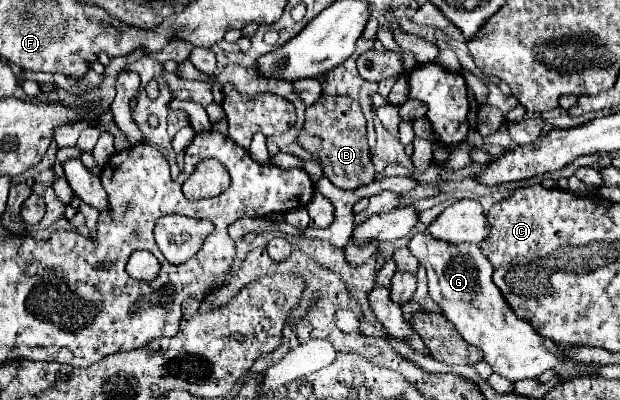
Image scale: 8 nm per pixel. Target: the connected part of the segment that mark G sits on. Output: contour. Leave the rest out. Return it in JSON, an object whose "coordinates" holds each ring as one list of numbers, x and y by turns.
{"coordinates":[[415,234,409,240,409,250,427,268,429,296,439,304,443,316,457,328,463,340,483,350,485,362,493,368,495,374,511,382,539,378,549,368,567,380,593,374,583,366,569,366,553,340,539,336,533,332,531,324,525,324,525,320,517,320,517,316,513,316,513,310,505,306,505,298,493,284,493,266,481,254,479,246,463,244,459,248,455,244,445,244,429,234]]}

